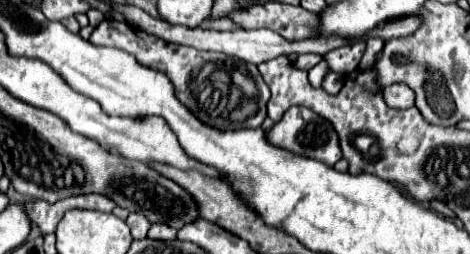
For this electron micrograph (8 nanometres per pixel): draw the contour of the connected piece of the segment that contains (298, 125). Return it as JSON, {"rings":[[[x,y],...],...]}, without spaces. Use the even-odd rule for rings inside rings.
{"rings":[[[290,107],[290,111],[284,113],[284,119],[268,131],[268,141],[272,145],[288,149],[292,153],[298,153],[298,155],[304,155],[310,159],[318,159],[330,167],[334,167],[334,163],[342,159],[342,151],[340,151],[340,143],[338,143],[338,135],[336,135],[334,127],[326,119],[322,119],[320,115],[316,115],[314,111],[310,111],[306,107]]]}

